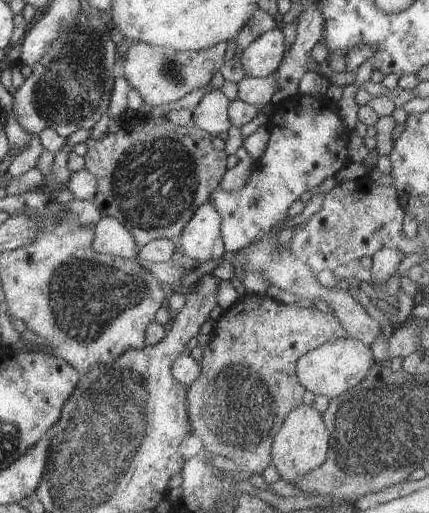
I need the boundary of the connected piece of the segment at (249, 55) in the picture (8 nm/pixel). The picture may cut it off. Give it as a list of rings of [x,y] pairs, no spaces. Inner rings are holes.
[[[279,28],[261,34],[241,52],[246,77],[267,77],[277,71],[285,52],[285,38]]]

